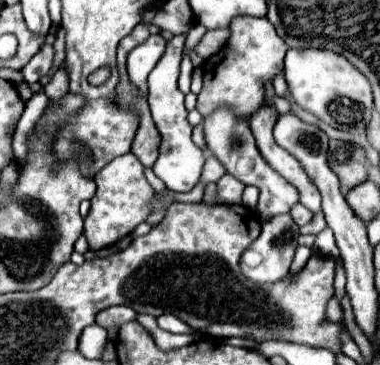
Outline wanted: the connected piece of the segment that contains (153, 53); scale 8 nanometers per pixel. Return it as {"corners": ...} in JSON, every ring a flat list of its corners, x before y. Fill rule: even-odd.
{"corners":[[150,35,146,43,138,45,136,49,132,49,128,53,128,59,126,59,128,77,130,77,130,83,138,89,140,97,148,95,146,77,154,69,154,65,160,61,160,57,164,55,164,49,166,49,164,37,162,35]]}

